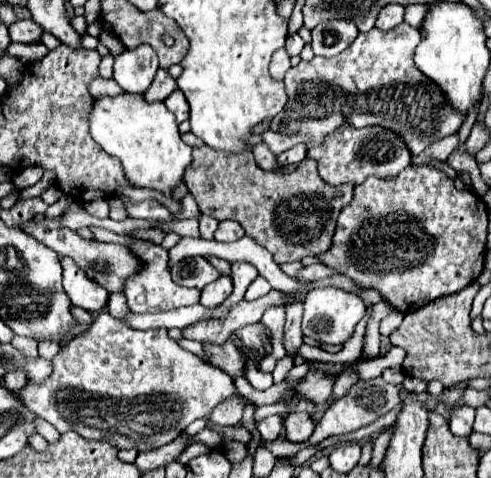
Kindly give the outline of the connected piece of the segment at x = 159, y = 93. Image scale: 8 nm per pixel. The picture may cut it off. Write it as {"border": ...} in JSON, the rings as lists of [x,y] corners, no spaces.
{"border":[[[161,70],[157,72],[157,78],[153,80],[151,88],[145,92],[145,100],[147,102],[163,102],[171,92],[177,90],[177,82],[175,78],[167,72],[167,70]]]}

